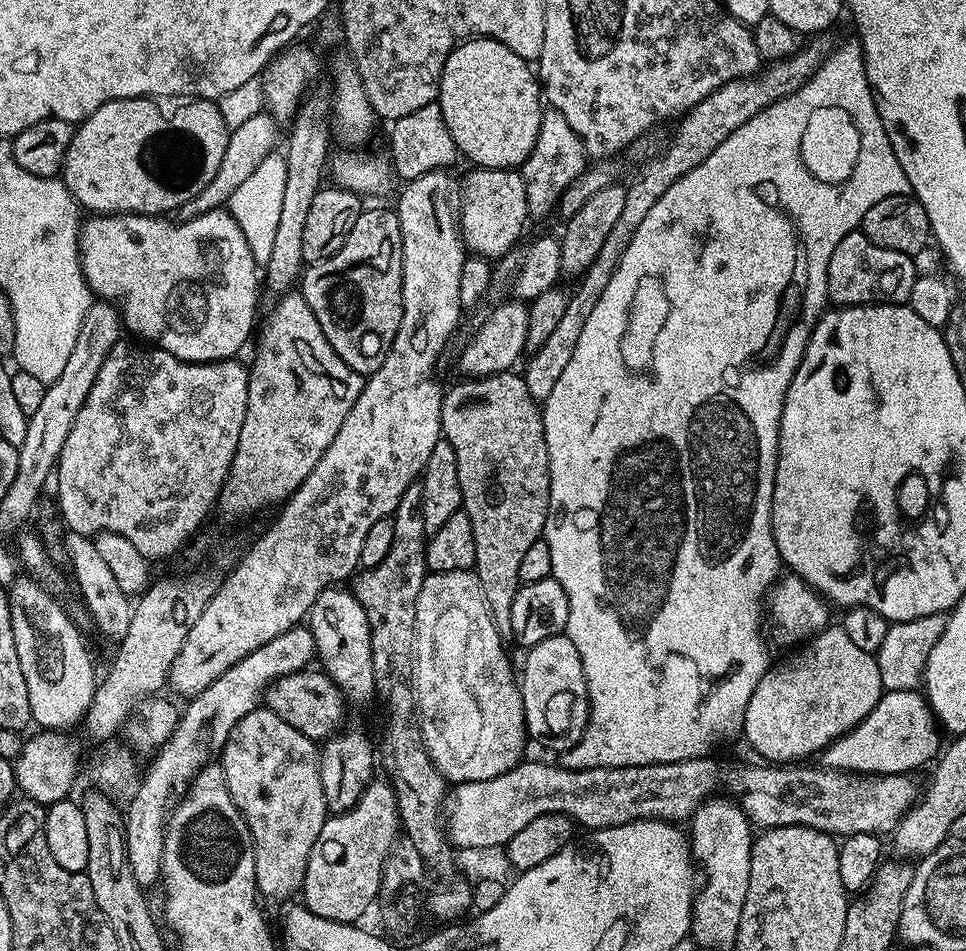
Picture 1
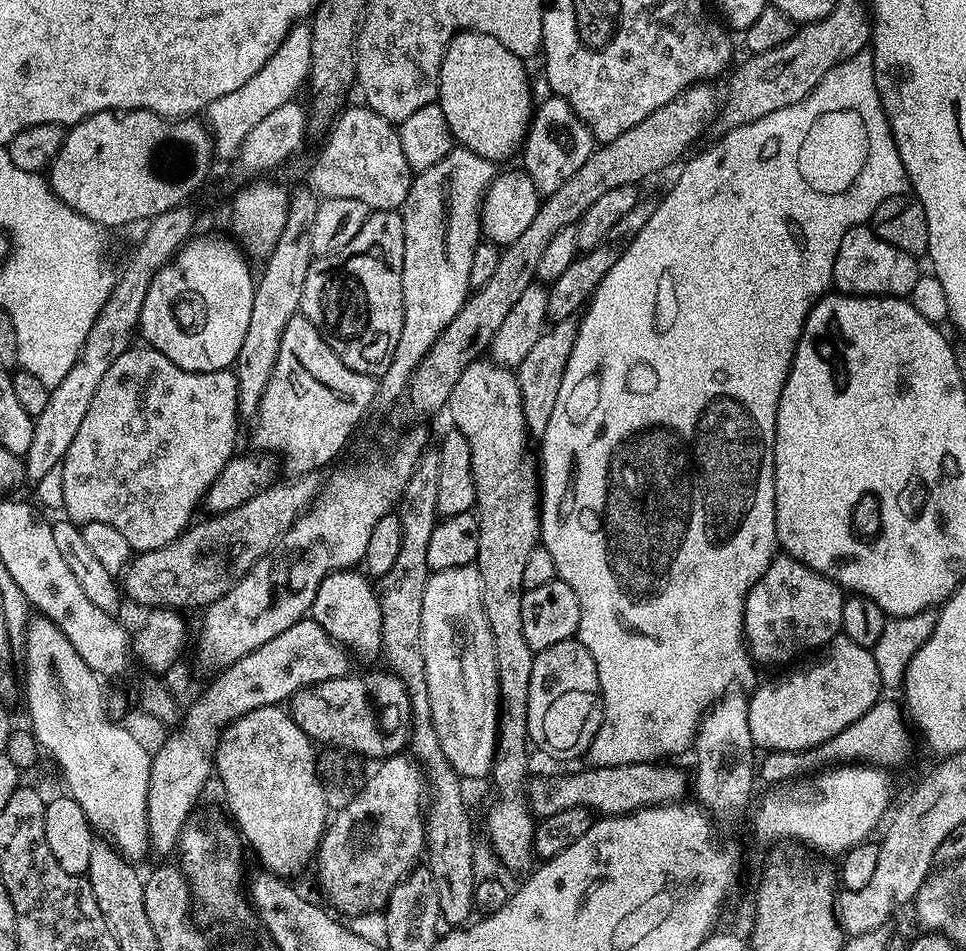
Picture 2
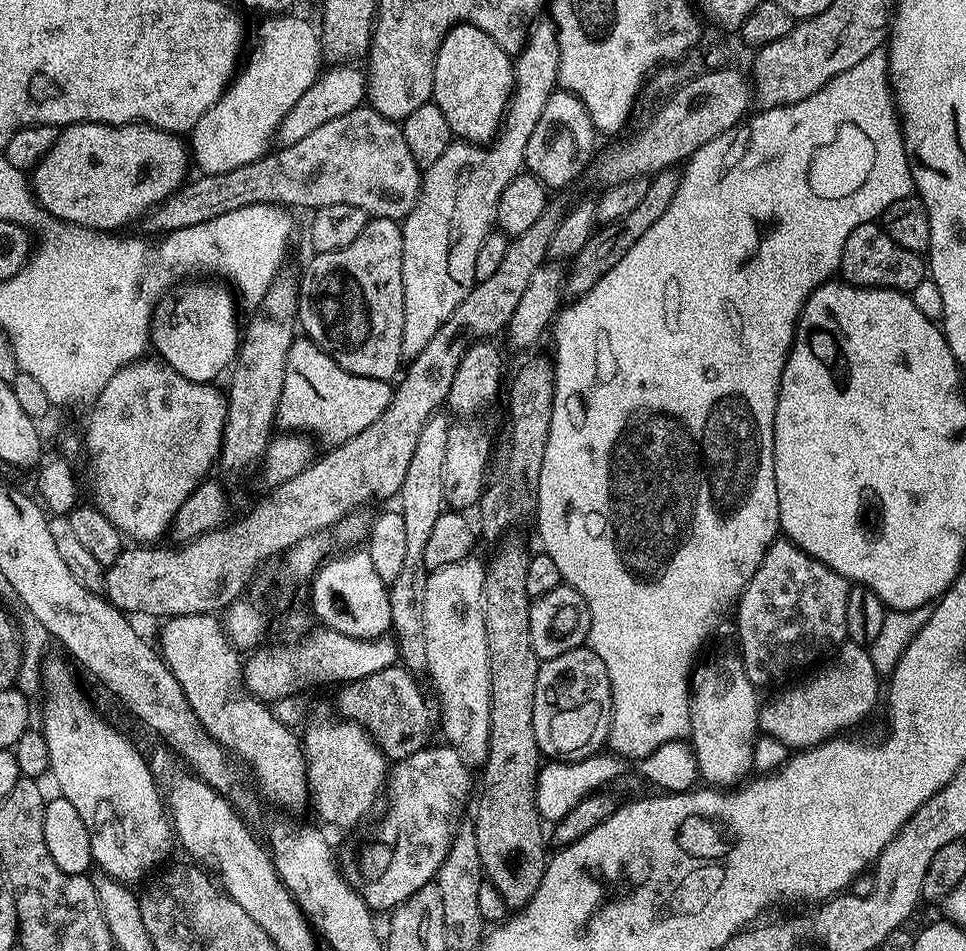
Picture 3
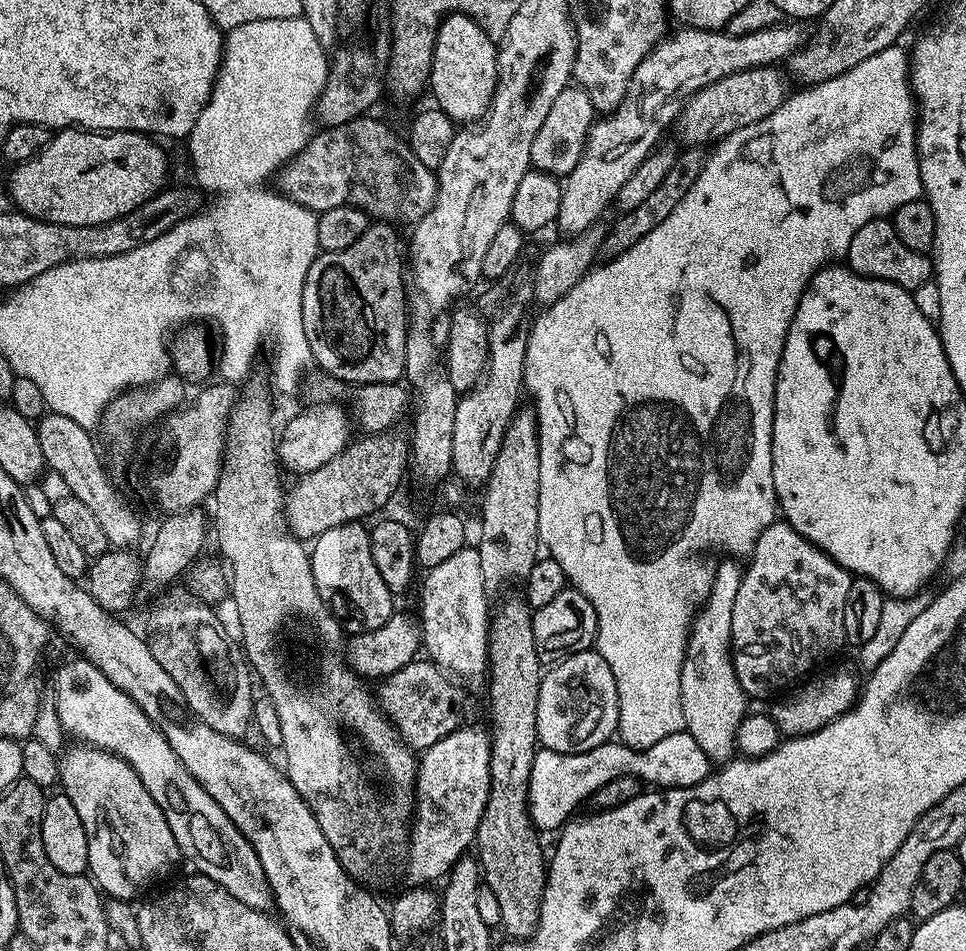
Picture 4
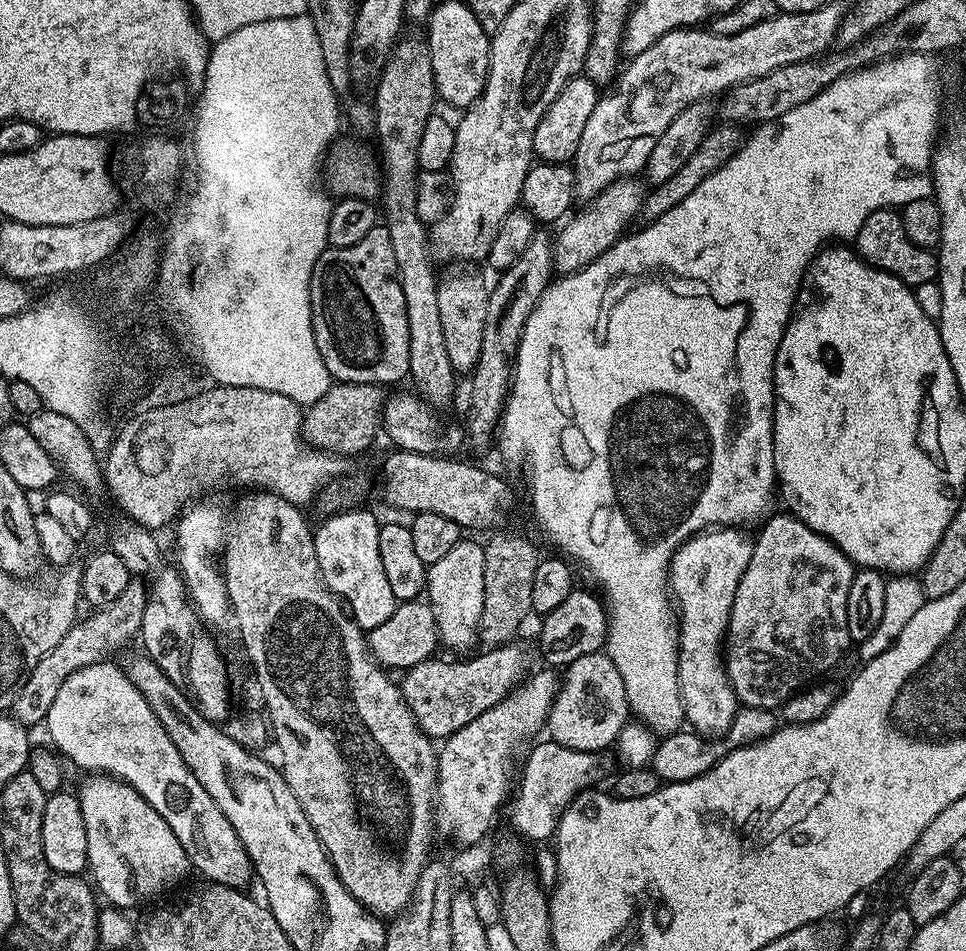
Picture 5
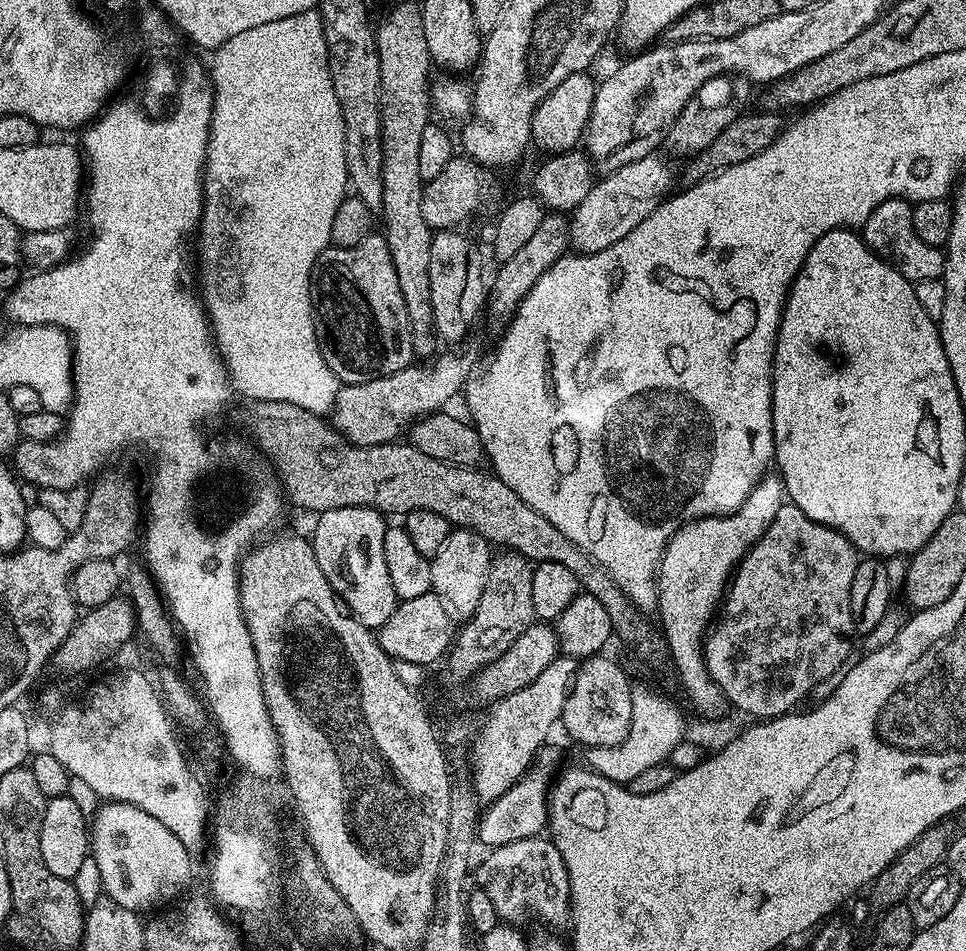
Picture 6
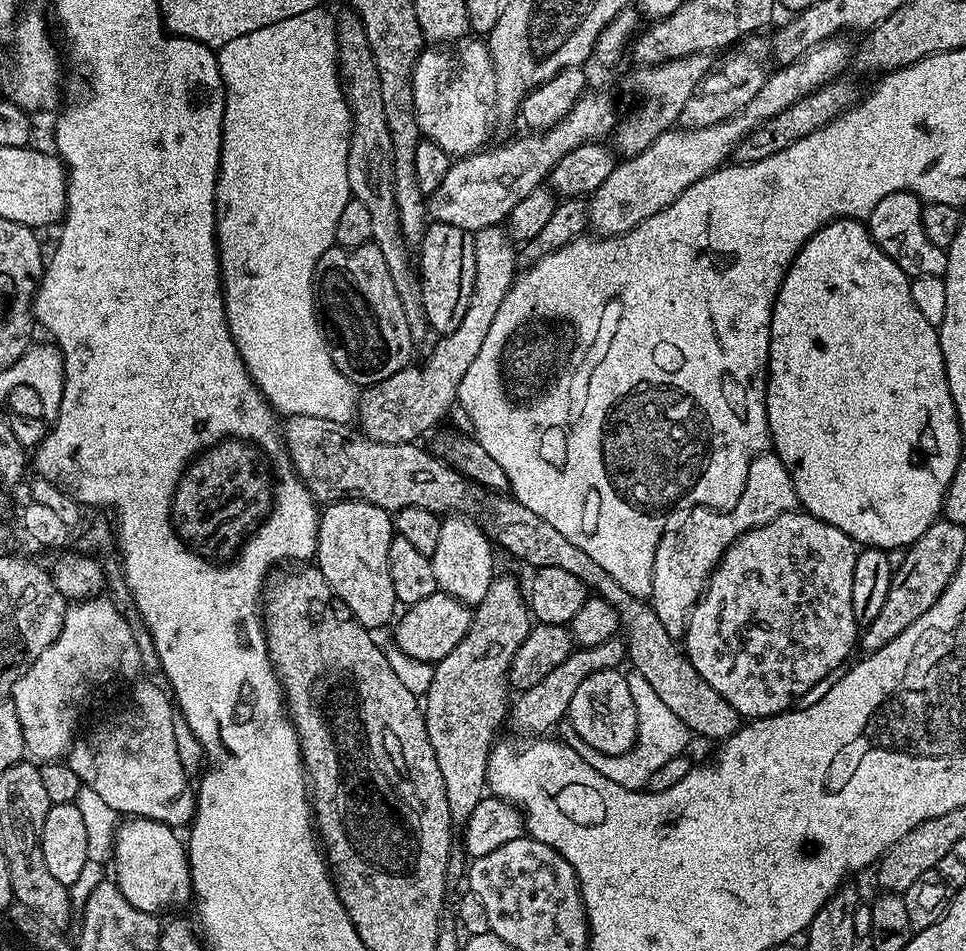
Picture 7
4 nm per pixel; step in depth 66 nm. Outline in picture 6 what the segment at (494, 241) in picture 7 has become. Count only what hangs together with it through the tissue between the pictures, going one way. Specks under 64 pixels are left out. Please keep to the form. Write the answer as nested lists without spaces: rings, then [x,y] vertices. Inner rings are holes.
[[[460,350],[441,351],[431,361],[432,368],[427,368],[427,363],[420,362],[415,366],[409,366],[398,370],[389,376],[374,378],[370,382],[358,382],[357,384],[343,385],[336,395],[336,407],[330,413],[330,423],[344,439],[358,446],[378,446],[399,441],[407,433],[408,429],[431,412],[441,411],[447,400],[452,400],[461,395],[462,389],[473,375],[472,367],[476,364],[476,356],[472,352],[456,352]]]

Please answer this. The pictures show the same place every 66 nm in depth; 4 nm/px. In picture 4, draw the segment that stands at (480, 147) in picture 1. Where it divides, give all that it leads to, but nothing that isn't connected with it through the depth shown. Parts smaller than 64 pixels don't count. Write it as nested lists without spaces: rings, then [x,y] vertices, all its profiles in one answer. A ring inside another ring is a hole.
[[[454,12],[447,16],[436,35],[432,69],[428,84],[435,107],[445,112],[457,125],[479,121],[488,112],[498,82],[497,41],[492,40],[469,16]]]

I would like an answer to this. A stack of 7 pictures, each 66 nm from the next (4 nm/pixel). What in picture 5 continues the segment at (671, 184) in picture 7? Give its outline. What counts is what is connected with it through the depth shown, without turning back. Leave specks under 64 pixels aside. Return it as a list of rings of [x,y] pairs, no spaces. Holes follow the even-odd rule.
[[[636,178],[615,180],[610,186],[606,186],[604,192],[587,201],[583,205],[584,209],[580,213],[577,211],[563,225],[565,228],[560,233],[555,233],[552,263],[557,273],[567,274],[582,270],[587,264],[606,254],[606,250],[613,248],[621,236],[629,231],[628,223],[639,217],[640,207],[644,205],[646,199],[645,185],[643,183],[640,185],[638,181]]]

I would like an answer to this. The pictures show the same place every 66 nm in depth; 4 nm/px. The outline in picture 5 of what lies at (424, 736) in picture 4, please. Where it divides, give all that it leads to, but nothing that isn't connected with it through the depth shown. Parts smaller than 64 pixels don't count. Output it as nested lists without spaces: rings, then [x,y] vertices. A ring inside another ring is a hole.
[[[513,638],[506,644],[498,648],[489,648],[481,651],[481,656],[476,656],[473,660],[460,660],[464,658],[452,658],[456,660],[439,660],[433,658],[418,662],[418,666],[407,669],[403,673],[404,680],[399,681],[400,693],[408,703],[408,709],[414,714],[418,726],[433,741],[440,742],[449,736],[453,736],[462,726],[474,722],[478,714],[486,714],[490,706],[498,706],[512,693],[513,688],[525,679],[533,671],[532,665],[532,648],[526,641],[521,638]]]

